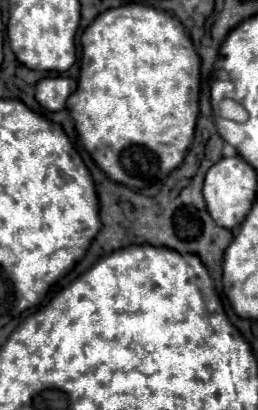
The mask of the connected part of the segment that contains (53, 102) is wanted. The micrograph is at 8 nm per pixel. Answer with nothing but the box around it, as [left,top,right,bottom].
[36,76,76,110]

